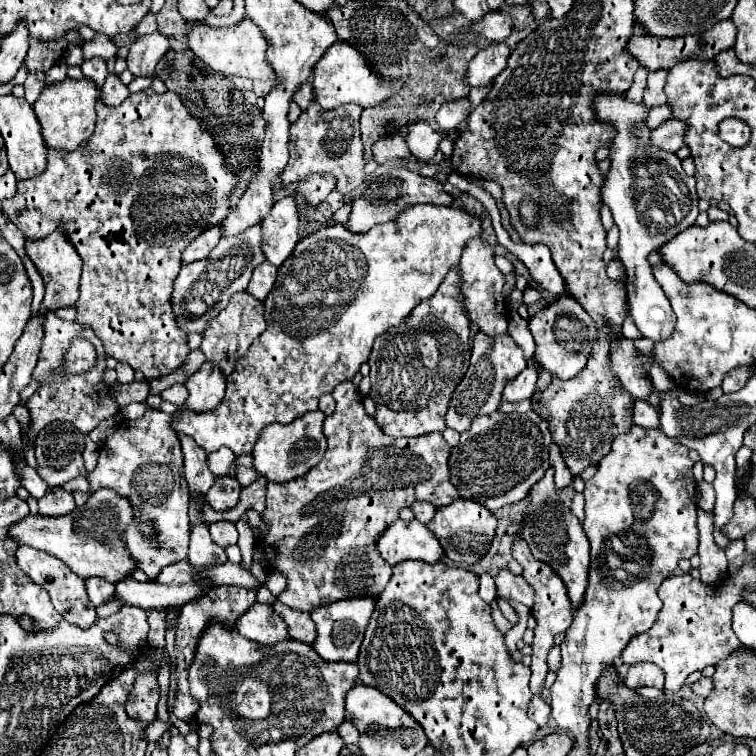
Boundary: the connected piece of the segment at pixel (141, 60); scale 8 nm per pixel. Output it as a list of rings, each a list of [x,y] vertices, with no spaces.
[[[162,33],[142,35],[130,45],[130,53],[126,57],[128,71],[132,75],[154,75],[156,63],[162,59],[162,55],[170,49],[170,39]]]

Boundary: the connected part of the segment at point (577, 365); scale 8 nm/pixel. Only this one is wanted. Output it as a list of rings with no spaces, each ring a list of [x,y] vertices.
[[[564,293],[544,309],[540,309],[532,321],[530,321],[530,331],[536,341],[536,357],[546,367],[552,375],[560,379],[572,379],[576,373],[580,373],[586,365],[586,359],[592,351],[592,345],[596,341],[596,325],[592,317],[580,307],[580,303]]]

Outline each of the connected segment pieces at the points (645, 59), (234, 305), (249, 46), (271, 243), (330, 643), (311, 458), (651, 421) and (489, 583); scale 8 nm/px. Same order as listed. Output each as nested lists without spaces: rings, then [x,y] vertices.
[[[732,19],[720,21],[720,25],[714,25],[708,33],[700,33],[698,37],[678,37],[678,39],[658,39],[658,37],[646,37],[646,35],[632,35],[626,53],[634,57],[642,67],[648,71],[658,71],[658,69],[670,69],[672,65],[686,61],[686,59],[698,59],[698,61],[712,61],[720,51],[734,47],[736,43],[736,29]]]
[[[236,293],[232,295],[230,303],[226,309],[222,309],[206,327],[204,341],[200,345],[200,349],[204,351],[206,359],[214,365],[220,365],[222,373],[228,375],[232,373],[236,361],[246,355],[248,347],[254,343],[254,339],[258,339],[266,329],[266,321],[264,321],[264,305],[262,301],[258,301],[256,297],[252,297],[250,293]]]
[[[248,19],[232,25],[232,27],[210,27],[210,25],[194,25],[188,33],[188,45],[196,57],[200,57],[206,65],[214,71],[224,75],[238,75],[250,81],[276,81],[278,75],[266,61],[268,41],[264,39],[262,31]]]
[[[284,197],[278,203],[274,203],[272,211],[264,217],[264,255],[266,261],[272,265],[282,265],[296,243],[298,237],[298,225],[300,225],[300,211],[294,197]]]
[[[352,599],[352,601],[336,601],[332,605],[322,605],[312,611],[312,621],[316,623],[318,637],[312,645],[324,661],[356,661],[356,653],[364,639],[364,629],[374,611],[372,599]]]
[[[312,411],[312,413],[306,413],[304,417],[292,421],[290,425],[268,425],[268,429],[262,429],[258,443],[252,449],[256,473],[274,483],[292,481],[296,477],[306,475],[322,459],[327,449],[323,422],[324,413]]]
[[[636,401],[634,423],[646,429],[660,429],[660,415],[648,401]]]
[[[488,573],[480,575],[480,597],[486,603],[492,603],[496,599],[496,585],[494,585],[494,579]]]

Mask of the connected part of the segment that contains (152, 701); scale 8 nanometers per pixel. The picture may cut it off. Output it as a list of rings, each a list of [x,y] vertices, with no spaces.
[[[140,675],[134,681],[132,693],[126,701],[126,713],[128,717],[136,721],[150,723],[156,719],[156,705],[158,705],[158,681],[156,675]]]

